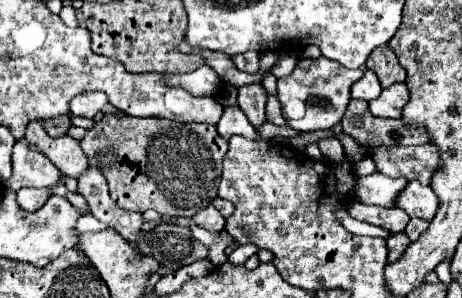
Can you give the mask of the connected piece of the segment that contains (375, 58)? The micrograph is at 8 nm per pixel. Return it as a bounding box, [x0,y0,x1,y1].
[366,44,406,88]

